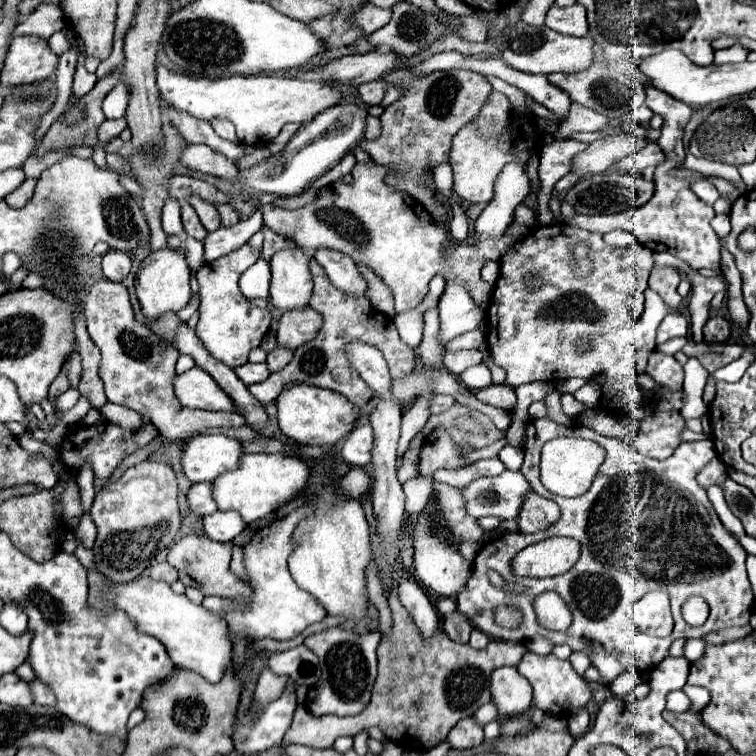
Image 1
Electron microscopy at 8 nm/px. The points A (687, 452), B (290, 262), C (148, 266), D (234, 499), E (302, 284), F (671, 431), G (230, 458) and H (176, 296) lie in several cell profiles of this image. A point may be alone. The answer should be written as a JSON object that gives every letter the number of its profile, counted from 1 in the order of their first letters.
{"A":1,"B":2,"C":3,"D":4,"E":2,"F":5,"G":6,"H":3}

